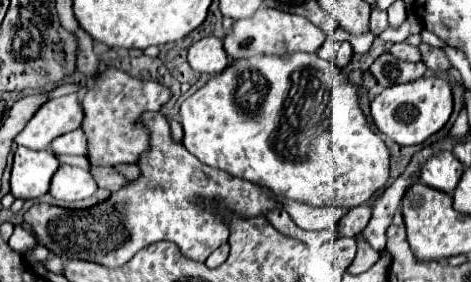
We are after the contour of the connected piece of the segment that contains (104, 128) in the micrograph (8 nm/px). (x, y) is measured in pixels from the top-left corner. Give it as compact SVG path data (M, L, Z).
M105 68L83 96L83 124L81 130L89 140L89 164L113 166L117 162L135 162L141 152L147 150L145 128L137 124L145 110L159 110L171 98L171 92L157 82L143 82L129 74Z

